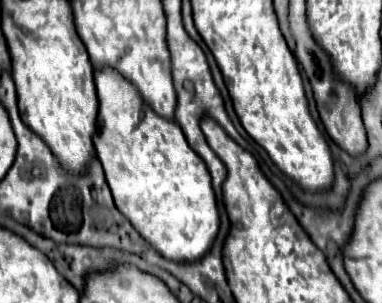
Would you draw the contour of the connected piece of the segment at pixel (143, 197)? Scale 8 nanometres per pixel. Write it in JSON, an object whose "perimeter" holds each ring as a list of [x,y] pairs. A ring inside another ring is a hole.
{"perimeter":[[[102,70],[94,74],[96,92],[98,92],[98,132],[94,136],[94,148],[98,160],[104,168],[106,182],[112,190],[116,208],[130,220],[136,232],[166,260],[192,264],[206,256],[220,230],[220,214],[216,206],[216,196],[212,190],[212,180],[206,164],[200,156],[188,146],[180,126],[170,122],[150,110],[134,92],[134,86],[128,80],[122,80],[114,70]]]}

